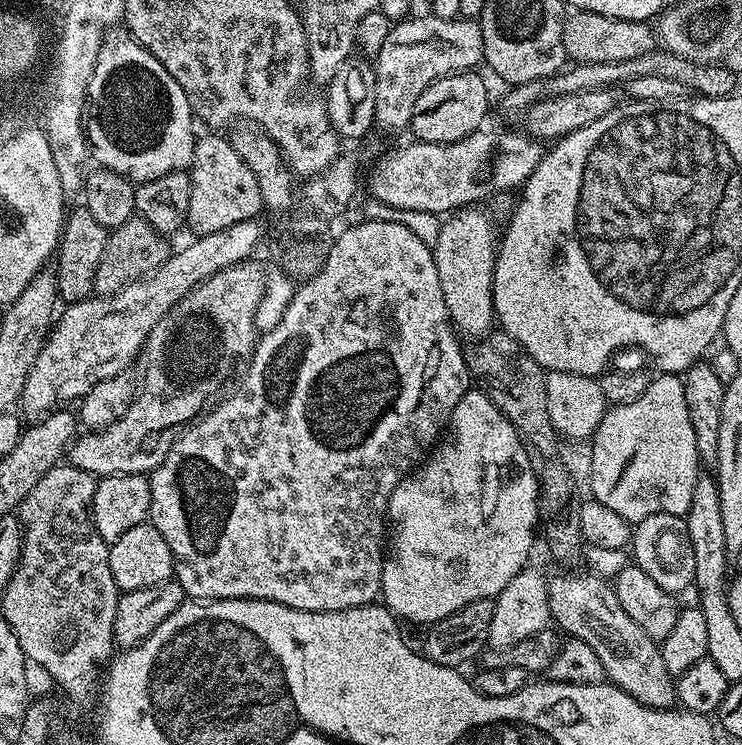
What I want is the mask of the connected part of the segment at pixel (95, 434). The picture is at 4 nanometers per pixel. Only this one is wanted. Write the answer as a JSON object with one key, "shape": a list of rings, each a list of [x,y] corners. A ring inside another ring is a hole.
{"shape":[[[245,262],[243,264],[233,264],[231,268],[224,268],[220,272],[216,272],[213,276],[206,278],[198,286],[194,286],[183,296],[181,300],[166,315],[159,320],[154,326],[154,330],[150,330],[150,334],[146,338],[143,349],[138,357],[138,368],[140,364],[140,380],[138,376],[138,391],[132,398],[132,404],[126,410],[126,414],[122,414],[122,418],[118,418],[118,422],[114,422],[110,426],[99,430],[88,430],[83,434],[77,435],[72,441],[71,448],[66,453],[67,463],[73,464],[78,470],[86,470],[91,476],[113,476],[114,474],[138,474],[143,476],[150,474],[158,467],[166,458],[166,454],[170,454],[173,433],[168,433],[171,428],[175,430],[183,429],[185,426],[191,425],[209,407],[208,399],[223,386],[228,380],[228,375],[239,369],[251,357],[252,351],[256,349],[258,333],[255,326],[255,311],[259,309],[259,304],[263,300],[266,289],[266,279],[264,280],[264,272],[258,265],[253,262]]]}

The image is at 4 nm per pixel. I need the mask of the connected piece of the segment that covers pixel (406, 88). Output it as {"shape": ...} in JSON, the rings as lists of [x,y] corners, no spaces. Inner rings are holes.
{"shape":[[[433,14],[413,15],[391,25],[382,50],[374,57],[378,91],[374,101],[377,129],[400,132],[409,127],[418,94],[438,78],[481,67],[484,58],[482,30],[472,18],[446,20]]]}

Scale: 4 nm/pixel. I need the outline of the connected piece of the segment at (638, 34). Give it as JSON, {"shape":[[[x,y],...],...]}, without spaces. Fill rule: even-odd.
{"shape":[[[572,10],[564,17],[562,26],[562,46],[569,61],[586,62],[627,62],[630,58],[639,58],[653,51],[658,41],[651,23],[643,20],[623,20],[610,18],[606,14]]]}

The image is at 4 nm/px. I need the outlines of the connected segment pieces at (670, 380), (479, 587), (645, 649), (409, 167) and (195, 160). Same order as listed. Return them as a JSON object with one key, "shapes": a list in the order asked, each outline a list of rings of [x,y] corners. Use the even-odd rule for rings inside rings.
{"shapes":[[[[657,375],[634,402],[611,405],[591,436],[591,444],[591,499],[622,514],[629,522],[650,518],[650,514],[687,515],[695,484],[702,475],[702,461],[679,375]]],[[[470,390],[458,402],[458,406],[454,406],[452,417],[448,420],[446,435],[427,453],[423,463],[394,490],[388,503],[386,520],[390,525],[390,539],[386,544],[386,555],[382,566],[380,596],[383,607],[401,621],[409,620],[412,624],[424,624],[423,626],[436,624],[442,618],[462,610],[462,606],[466,606],[470,602],[495,598],[506,586],[506,582],[510,582],[510,578],[514,578],[526,567],[529,563],[528,555],[532,552],[532,543],[535,542],[536,536],[538,540],[540,485],[536,479],[536,473],[532,470],[528,450],[525,448],[523,440],[520,439],[520,435],[514,430],[514,426],[509,420],[500,413],[498,406],[494,406],[494,402],[490,402],[490,398],[485,392]]],[[[560,570],[557,576],[547,577],[551,623],[561,633],[568,632],[564,634],[586,642],[586,646],[591,646],[594,654],[598,654],[599,660],[602,661],[605,677],[617,688],[630,694],[630,698],[637,700],[643,708],[675,709],[677,707],[676,682],[666,670],[666,662],[662,662],[659,643],[651,640],[646,630],[642,630],[642,626],[638,626],[638,622],[634,622],[634,618],[630,618],[626,610],[622,610],[622,602],[618,602],[615,587],[607,579],[591,570],[576,571],[580,570]]],[[[477,130],[458,142],[425,144],[411,142],[392,152],[372,172],[368,192],[373,201],[400,210],[426,210],[451,214],[457,208],[479,205],[495,192],[508,192],[527,184],[542,162],[546,148],[539,140],[517,132]]],[[[201,135],[197,139],[190,165],[192,185],[186,224],[189,229],[193,228],[196,236],[209,236],[218,230],[226,230],[226,226],[234,226],[234,222],[255,220],[264,208],[258,180],[242,155],[223,135],[208,135],[212,136]]]]}

